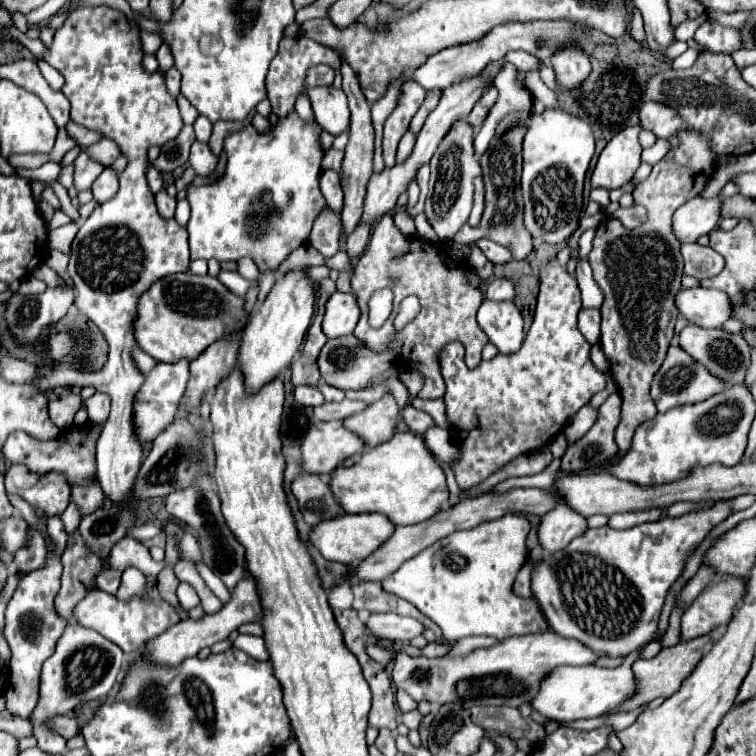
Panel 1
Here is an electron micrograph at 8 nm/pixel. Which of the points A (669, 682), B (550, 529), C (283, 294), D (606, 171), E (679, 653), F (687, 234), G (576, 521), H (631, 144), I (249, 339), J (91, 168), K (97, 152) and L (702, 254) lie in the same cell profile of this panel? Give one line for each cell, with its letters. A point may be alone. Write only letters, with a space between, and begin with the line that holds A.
A E
B G
C I
D H
F
J
K
L

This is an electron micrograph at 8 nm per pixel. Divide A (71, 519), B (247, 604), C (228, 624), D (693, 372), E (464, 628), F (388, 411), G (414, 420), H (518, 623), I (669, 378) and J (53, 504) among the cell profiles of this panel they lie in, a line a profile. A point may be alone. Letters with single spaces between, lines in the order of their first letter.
A
B C
D I
E H
F
G
J

